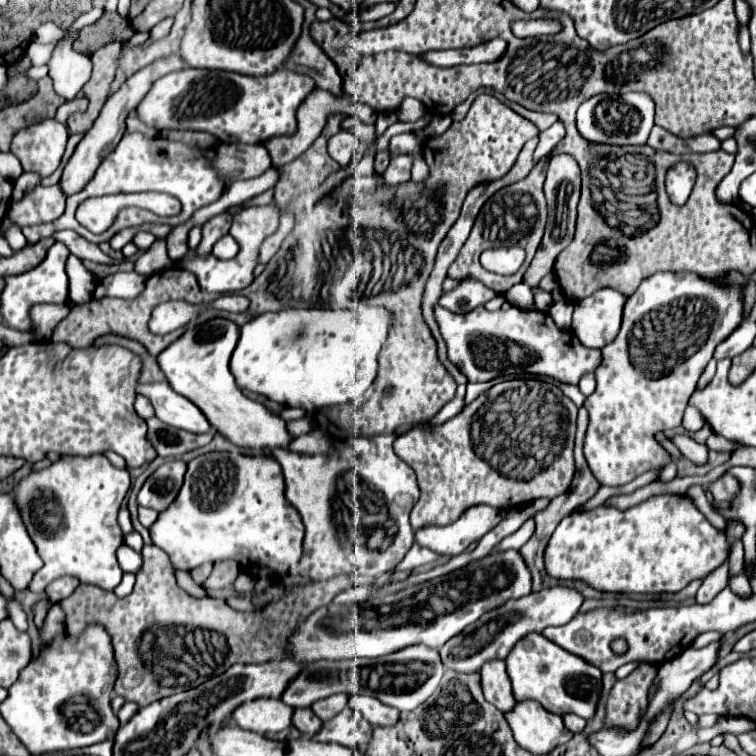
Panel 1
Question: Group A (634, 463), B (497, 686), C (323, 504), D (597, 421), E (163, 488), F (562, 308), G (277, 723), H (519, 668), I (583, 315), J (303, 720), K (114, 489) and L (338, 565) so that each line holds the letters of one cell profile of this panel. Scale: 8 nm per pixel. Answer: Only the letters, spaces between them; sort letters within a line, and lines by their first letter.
A D
B
C L
E
F
G
H
I
J
K

